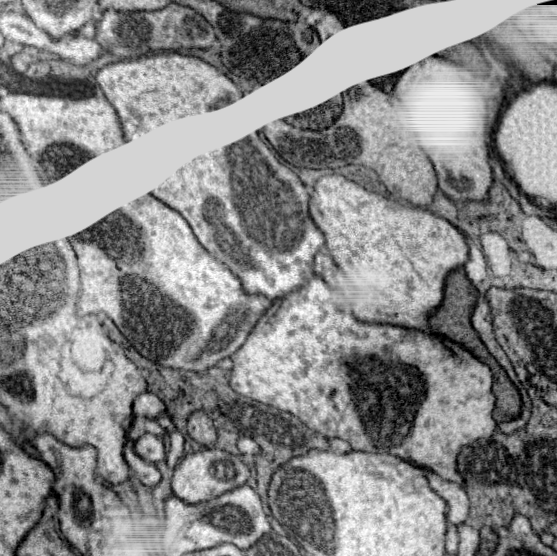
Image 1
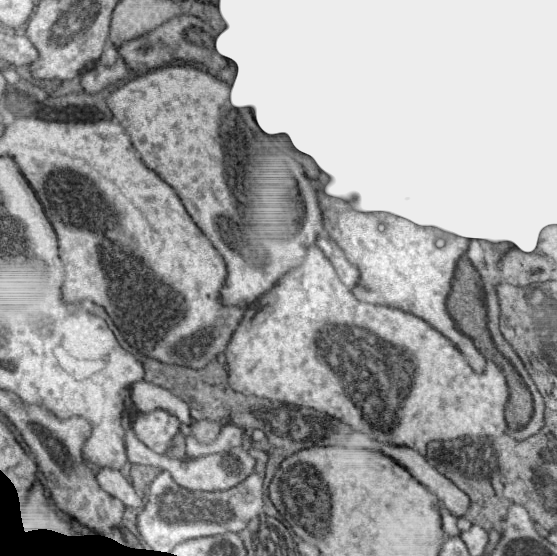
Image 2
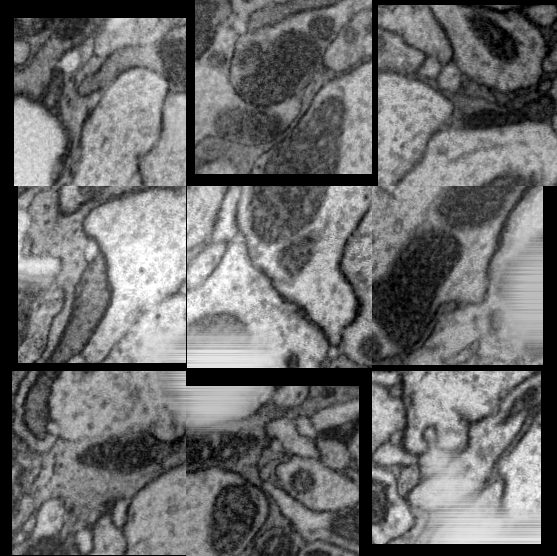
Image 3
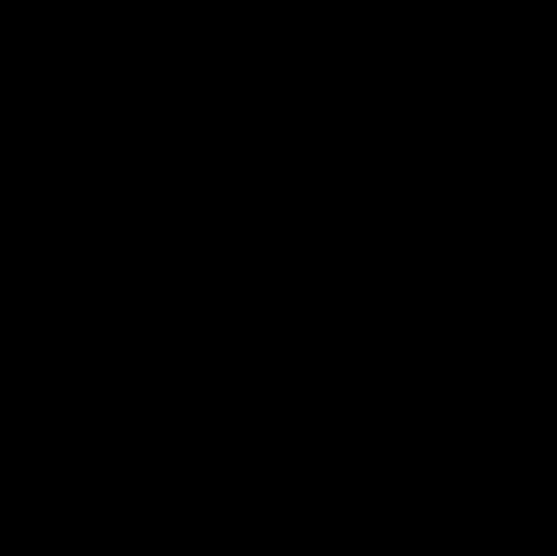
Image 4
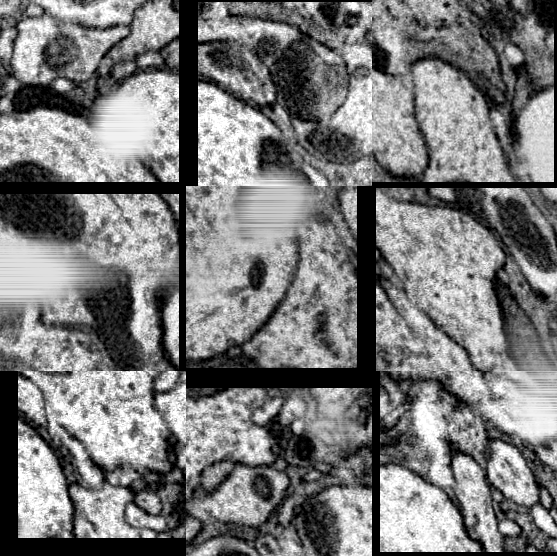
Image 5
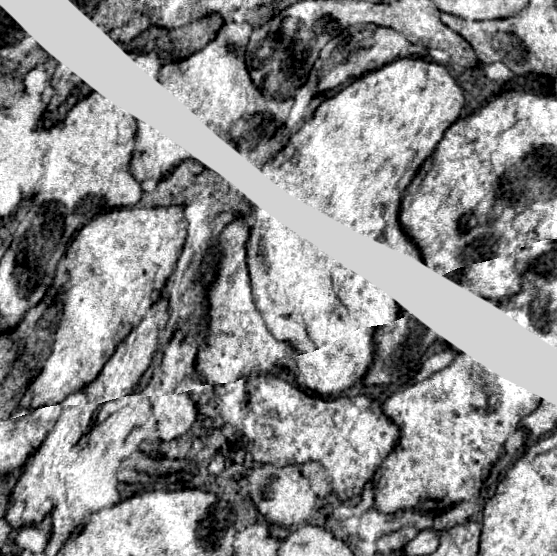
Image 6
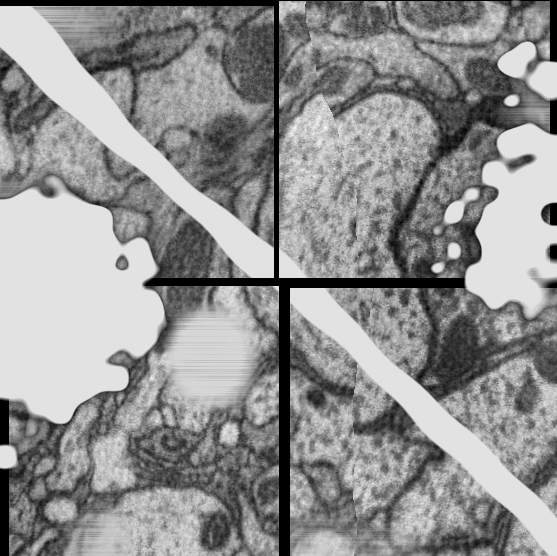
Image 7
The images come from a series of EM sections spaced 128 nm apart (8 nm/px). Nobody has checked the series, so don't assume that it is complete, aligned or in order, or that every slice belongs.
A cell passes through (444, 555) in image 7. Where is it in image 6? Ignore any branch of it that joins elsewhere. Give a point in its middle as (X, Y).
(426, 542)

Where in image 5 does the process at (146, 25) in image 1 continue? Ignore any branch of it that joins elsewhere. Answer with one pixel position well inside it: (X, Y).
(225, 63)

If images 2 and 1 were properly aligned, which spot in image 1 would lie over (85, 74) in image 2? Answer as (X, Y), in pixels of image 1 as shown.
(74, 48)

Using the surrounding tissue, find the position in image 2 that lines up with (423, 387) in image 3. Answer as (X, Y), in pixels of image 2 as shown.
(117, 400)

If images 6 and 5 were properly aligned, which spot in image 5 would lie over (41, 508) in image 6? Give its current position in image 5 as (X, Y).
(495, 480)

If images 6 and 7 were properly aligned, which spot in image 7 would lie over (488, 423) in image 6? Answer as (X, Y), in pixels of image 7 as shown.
(532, 424)

